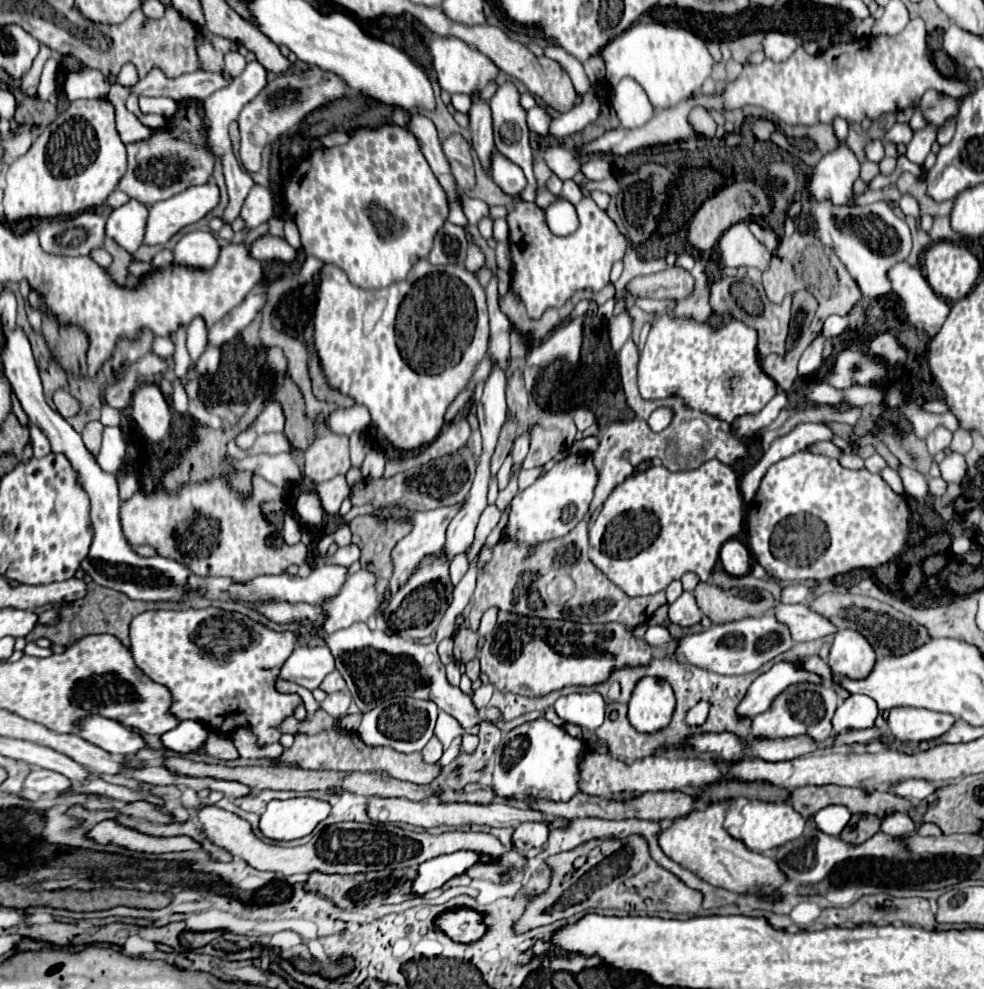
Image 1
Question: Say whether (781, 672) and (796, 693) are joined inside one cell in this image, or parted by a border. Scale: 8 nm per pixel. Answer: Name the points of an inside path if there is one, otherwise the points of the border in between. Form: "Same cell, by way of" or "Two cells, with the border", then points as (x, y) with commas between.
Two cells, with the border (752, 719), (767, 711), (769, 706), (771, 706), (771, 702), (791, 684), (799, 682), (822, 684), (823, 682)

